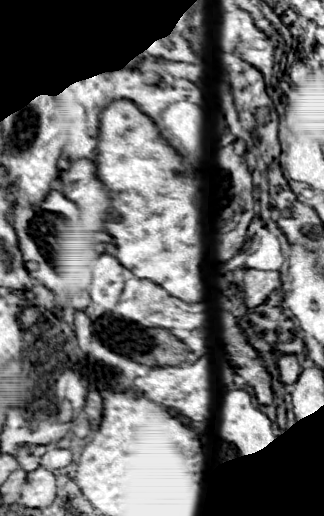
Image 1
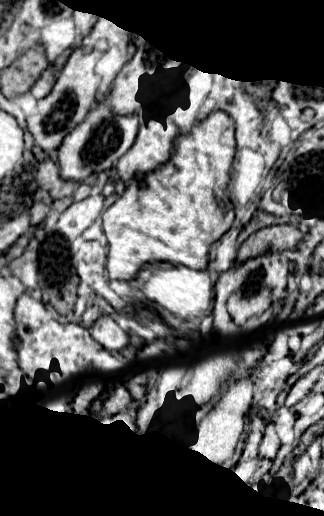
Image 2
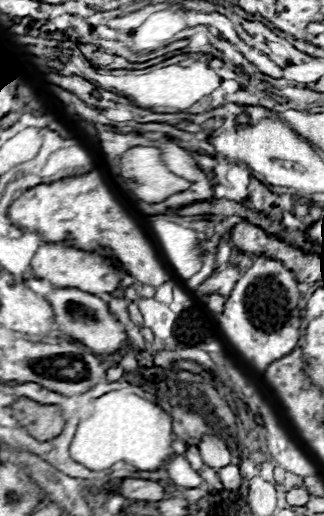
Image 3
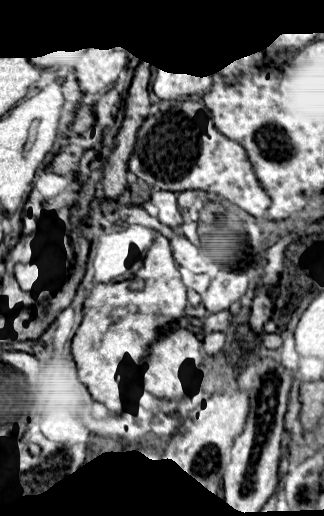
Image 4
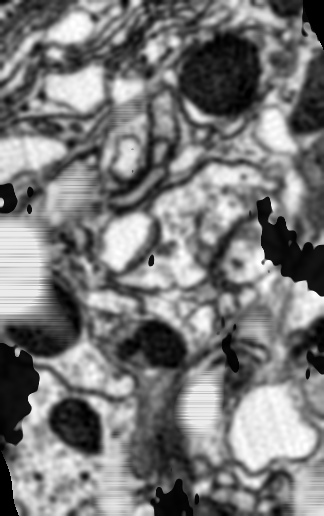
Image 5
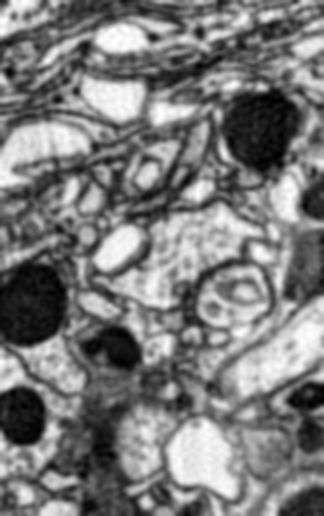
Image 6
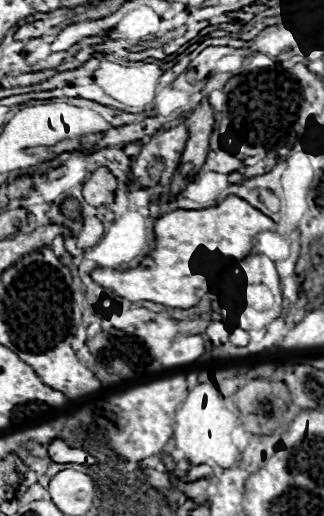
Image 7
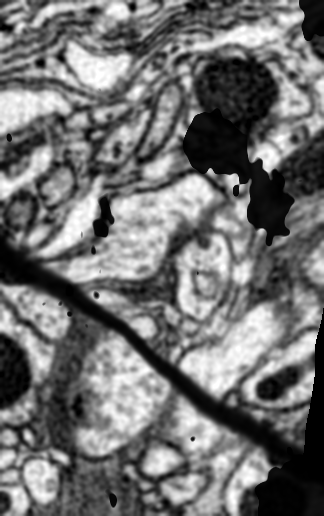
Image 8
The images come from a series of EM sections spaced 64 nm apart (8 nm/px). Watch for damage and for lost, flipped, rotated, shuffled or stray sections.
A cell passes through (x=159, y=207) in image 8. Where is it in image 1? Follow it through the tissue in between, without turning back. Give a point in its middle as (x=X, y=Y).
(x=168, y=224)

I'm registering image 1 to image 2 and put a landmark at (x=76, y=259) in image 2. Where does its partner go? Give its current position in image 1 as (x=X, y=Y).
(x=142, y=319)

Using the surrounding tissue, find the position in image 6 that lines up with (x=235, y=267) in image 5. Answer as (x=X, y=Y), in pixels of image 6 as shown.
(x=213, y=310)

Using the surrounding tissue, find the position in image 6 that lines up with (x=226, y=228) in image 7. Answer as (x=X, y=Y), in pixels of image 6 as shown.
(x=206, y=229)

